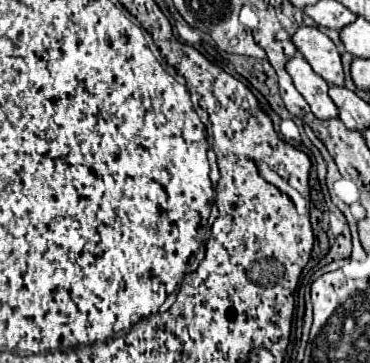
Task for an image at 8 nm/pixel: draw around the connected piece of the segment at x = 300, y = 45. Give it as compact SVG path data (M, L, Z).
M300 26L292 36L298 52L328 84L344 84L344 72L336 44L316 26Z

